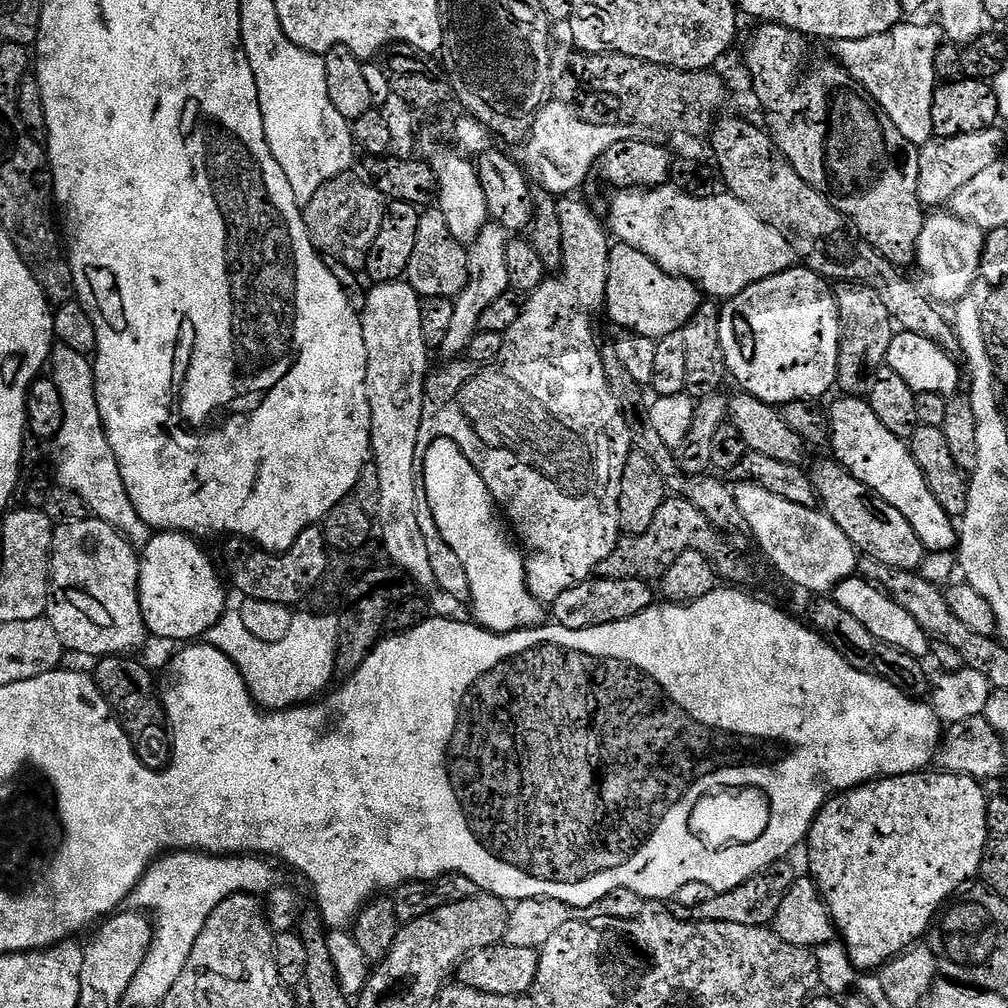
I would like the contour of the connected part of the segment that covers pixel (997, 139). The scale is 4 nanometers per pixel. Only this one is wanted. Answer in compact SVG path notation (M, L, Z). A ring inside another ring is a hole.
M999 127L984 128L980 132L962 133L960 136L933 138L920 148L920 203L925 206L944 206L952 195L970 178L975 178L981 170L986 170L996 160L1001 159L1004 136Z

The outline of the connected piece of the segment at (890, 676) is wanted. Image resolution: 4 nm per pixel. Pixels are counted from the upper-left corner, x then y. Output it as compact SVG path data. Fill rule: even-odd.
M833 598L809 600L812 601L808 604L807 623L820 633L823 640L827 640L830 647L838 650L838 654L842 654L844 663L848 665L849 669L856 672L868 672L877 681L883 682L889 689L895 690L897 693L900 691L901 697L910 700L923 701L929 695L930 682L928 686L928 676L924 673L924 664L919 659L903 652L900 648L880 641Z

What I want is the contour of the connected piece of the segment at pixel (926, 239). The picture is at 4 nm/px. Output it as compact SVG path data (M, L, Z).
M944 210L937 212L940 213L934 215L931 213L925 219L916 248L916 262L929 276L929 295L935 301L956 304L971 293L969 287L979 277L986 234L977 224L965 222L953 213L947 211L944 213Z

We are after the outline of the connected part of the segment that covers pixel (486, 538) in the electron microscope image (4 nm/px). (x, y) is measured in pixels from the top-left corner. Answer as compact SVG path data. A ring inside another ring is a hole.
M440 436L427 445L422 452L422 496L428 499L427 511L434 518L440 531L440 538L458 554L458 562L466 570L466 578L470 584L472 595L470 607L476 611L475 623L488 629L489 632L520 632L524 628L537 627L545 619L546 608L543 603L532 596L528 588L526 560L521 549L514 543L513 537L504 533L506 524L498 514L498 505L493 500L486 482L478 474L478 470L464 457L464 451L447 436Z

